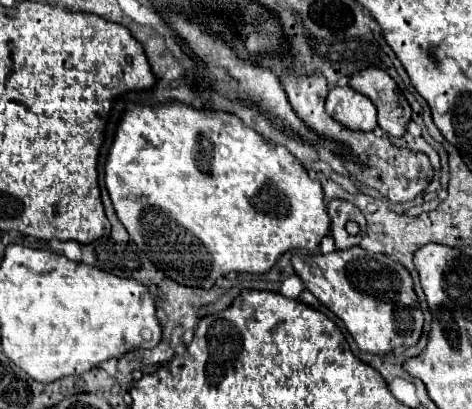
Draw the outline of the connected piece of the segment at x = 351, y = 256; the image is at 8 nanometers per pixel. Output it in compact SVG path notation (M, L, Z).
M352 247L328 255L296 255L292 267L304 287L344 321L362 351L384 355L398 345L408 347L420 339L424 317L418 309L412 277L392 257Z

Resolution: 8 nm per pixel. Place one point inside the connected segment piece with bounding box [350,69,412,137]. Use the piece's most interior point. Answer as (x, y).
(394, 113)

